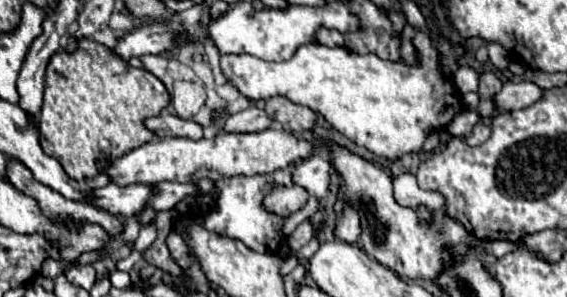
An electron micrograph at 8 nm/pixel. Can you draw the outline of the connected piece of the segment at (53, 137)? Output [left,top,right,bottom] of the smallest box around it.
[37,37,169,181]

